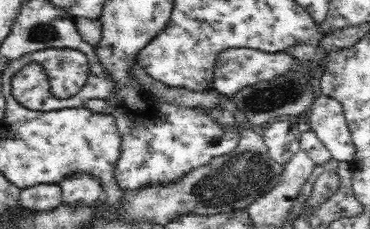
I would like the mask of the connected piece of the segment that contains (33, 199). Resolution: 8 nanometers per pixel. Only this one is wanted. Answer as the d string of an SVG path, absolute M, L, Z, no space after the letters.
M47 182L20 189L18 203L26 210L51 211L63 204L61 186L58 182Z

